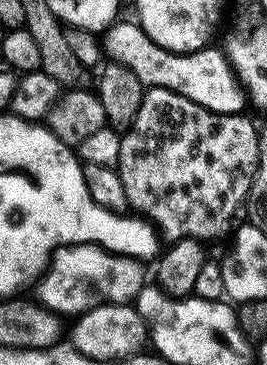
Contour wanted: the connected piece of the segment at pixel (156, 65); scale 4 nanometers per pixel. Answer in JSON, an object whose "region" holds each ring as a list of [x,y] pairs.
{"region":[[[118,21],[103,32],[104,54],[112,62],[131,69],[131,73],[139,77],[142,87],[171,89],[187,97],[187,101],[195,101],[195,105],[203,105],[209,111],[220,115],[240,115],[246,110],[244,107],[247,107],[247,96],[233,73],[233,67],[225,58],[224,50],[217,48],[216,51],[215,47],[210,45],[201,51],[180,55],[155,45],[155,41],[147,37],[141,24],[136,21]]]}

